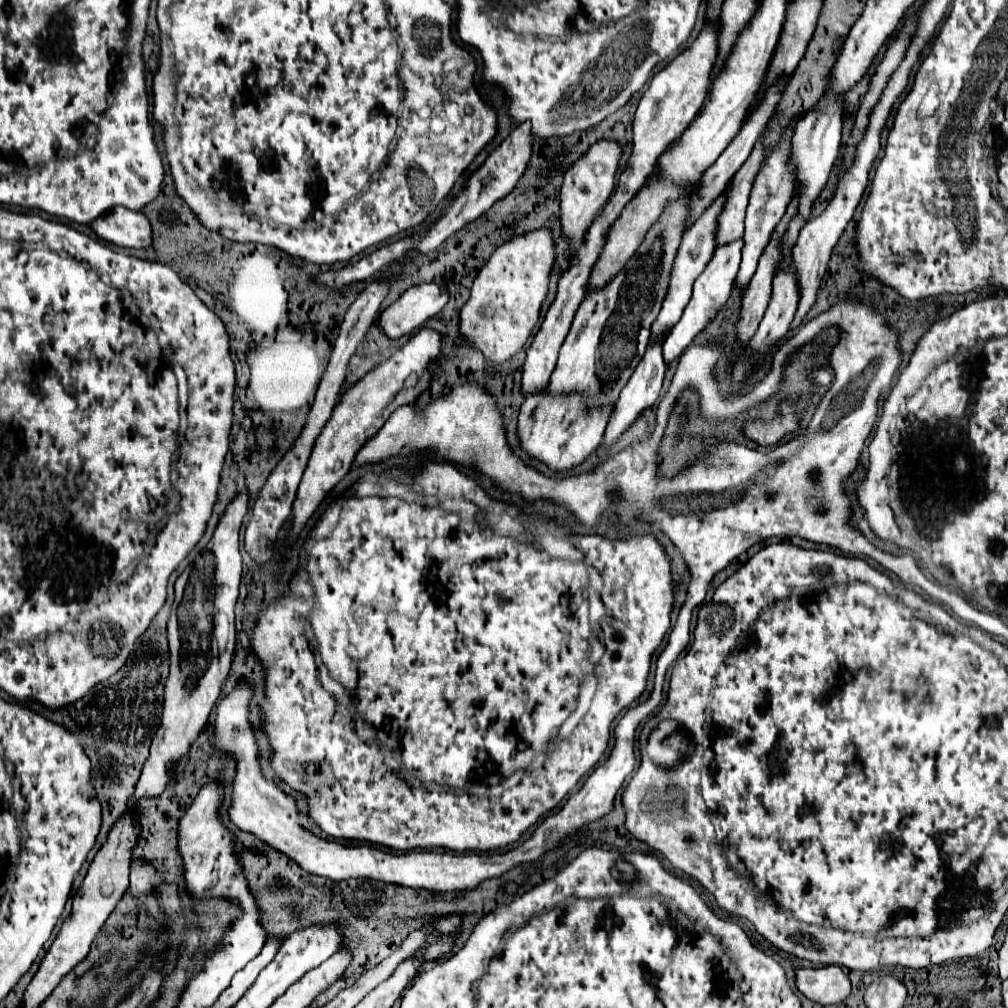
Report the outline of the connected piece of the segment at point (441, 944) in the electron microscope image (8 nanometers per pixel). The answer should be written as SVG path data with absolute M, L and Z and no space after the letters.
M441 935L439 941L435 941L435 943L429 945L429 949L423 955L423 959L437 959L437 957L445 955L449 949L451 949L451 935Z

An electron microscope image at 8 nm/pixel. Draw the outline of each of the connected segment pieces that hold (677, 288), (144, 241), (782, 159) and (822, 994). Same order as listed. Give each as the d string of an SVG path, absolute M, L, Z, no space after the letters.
M723 195L683 235L683 245L679 245L679 255L675 255L675 265L673 265L673 271L671 271L671 283L669 283L667 297L663 299L663 305L661 305L657 321L651 325L651 341L659 341L659 345L665 341L665 337L673 329L673 325L679 323L679 319L683 315L683 309L685 309L685 305L691 299L691 289L693 289L695 279L703 273L705 265L713 257L713 251L715 251L715 227L717 227L717 215L721 211L721 205L723 205Z
M115 207L103 217L97 217L91 223L91 229L103 241L109 241L119 247L143 249L151 245L151 225L141 211Z
M793 125L791 129L787 131L787 135L783 137L783 141L775 147L775 151L769 155L769 159L765 161L763 169L759 171L755 183L753 183L753 189L751 189L751 199L749 199L749 207L747 207L747 217L745 217L745 235L743 235L743 259L741 259L741 267L739 267L739 273L735 277L735 287L739 291L745 291L755 269L757 269L757 263L759 263L759 257L763 253L763 249L767 247L767 241L775 229L775 225L781 221L787 205L791 203L791 197L793 197L793 189L795 189L795 171L793 167L787 163L789 159L789 145L791 145L791 135L793 135Z
M839 965L797 969L797 989L821 1005L843 1003L851 995L851 981Z

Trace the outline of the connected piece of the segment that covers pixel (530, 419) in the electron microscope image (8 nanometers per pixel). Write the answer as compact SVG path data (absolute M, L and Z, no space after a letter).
M545 391L537 395L527 395L527 401L521 405L517 421L521 449L555 473L575 469L599 447L609 413L609 407L599 411L587 411L579 397L549 397Z

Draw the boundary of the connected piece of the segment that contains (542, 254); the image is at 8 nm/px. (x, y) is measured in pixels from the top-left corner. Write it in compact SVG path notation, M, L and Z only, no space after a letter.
M537 229L537 231L531 231L523 237L515 237L513 241L501 245L493 253L493 257L485 263L485 267L479 271L477 279L473 281L471 297L459 313L459 331L457 331L457 339L453 341L453 345L461 347L463 343L469 343L477 351L481 351L483 357L491 365L501 365L509 361L513 355L517 355L523 349L527 337L531 335L533 325L539 319L539 309L547 295L549 273L551 273L553 263L555 263L555 253L553 253L553 241L551 241L549 229Z

